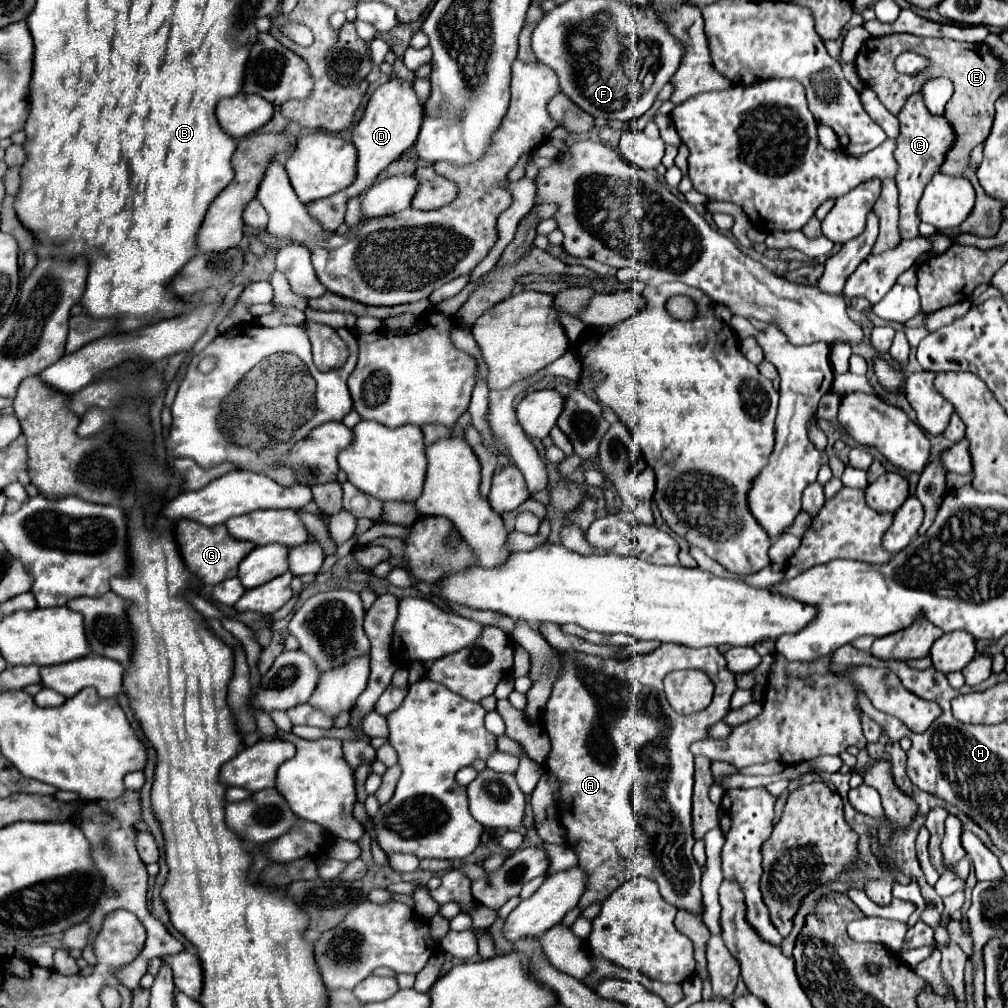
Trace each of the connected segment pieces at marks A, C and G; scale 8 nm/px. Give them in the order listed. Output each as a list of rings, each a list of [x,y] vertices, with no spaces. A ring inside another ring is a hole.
[[[662,643],[656,651],[632,657],[624,663],[584,657],[580,653],[564,653],[562,661],[564,673],[556,679],[544,709],[544,729],[552,745],[544,765],[560,783],[560,813],[564,815],[560,817],[560,823],[566,829],[570,847],[578,855],[578,865],[588,871],[588,885],[578,907],[586,909],[592,903],[602,903],[626,881],[646,877],[658,883],[666,903],[676,909],[702,915],[702,871],[692,855],[694,757],[690,757],[690,745],[704,739],[706,727],[720,721],[730,711],[730,697],[736,689],[732,671],[728,669],[718,647],[688,649],[680,643]],[[676,669],[700,669],[714,681],[716,689],[712,707],[690,715],[680,715],[670,707],[668,699],[664,697],[662,679],[666,673]],[[638,789],[644,793],[636,795]]]
[[[914,93],[912,97],[908,97],[908,101],[904,103],[904,107],[896,117],[900,121],[900,135],[896,139],[898,147],[894,151],[894,157],[900,169],[894,179],[900,191],[900,235],[902,239],[914,239],[920,235],[918,233],[920,219],[916,215],[916,205],[922,197],[924,187],[928,185],[932,175],[940,169],[944,153],[948,151],[948,145],[952,145],[952,129],[944,121],[944,117],[932,117],[926,111],[920,93]]]
[[[188,519],[174,523],[174,539],[178,543],[180,555],[184,559],[184,565],[188,567],[188,571],[194,573],[196,579],[202,581],[202,585],[210,585],[210,587],[218,585],[224,579],[236,577],[238,563],[254,549],[254,545],[248,541],[232,541],[232,537],[228,537],[228,531],[224,529],[224,525],[204,527],[200,523],[188,521]]]

